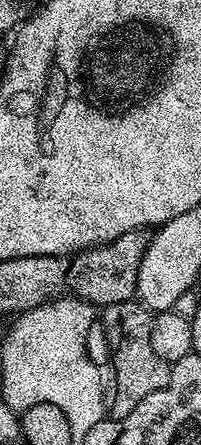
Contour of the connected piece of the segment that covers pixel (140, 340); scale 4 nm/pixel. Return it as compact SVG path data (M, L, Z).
M140 301L116 303L104 308L103 315L106 325L117 331L117 348L113 351L113 387L111 383L107 411L112 418L122 419L139 405L139 401L143 401L143 397L151 397L151 393L169 384L170 364L165 363L151 345L153 315Z

